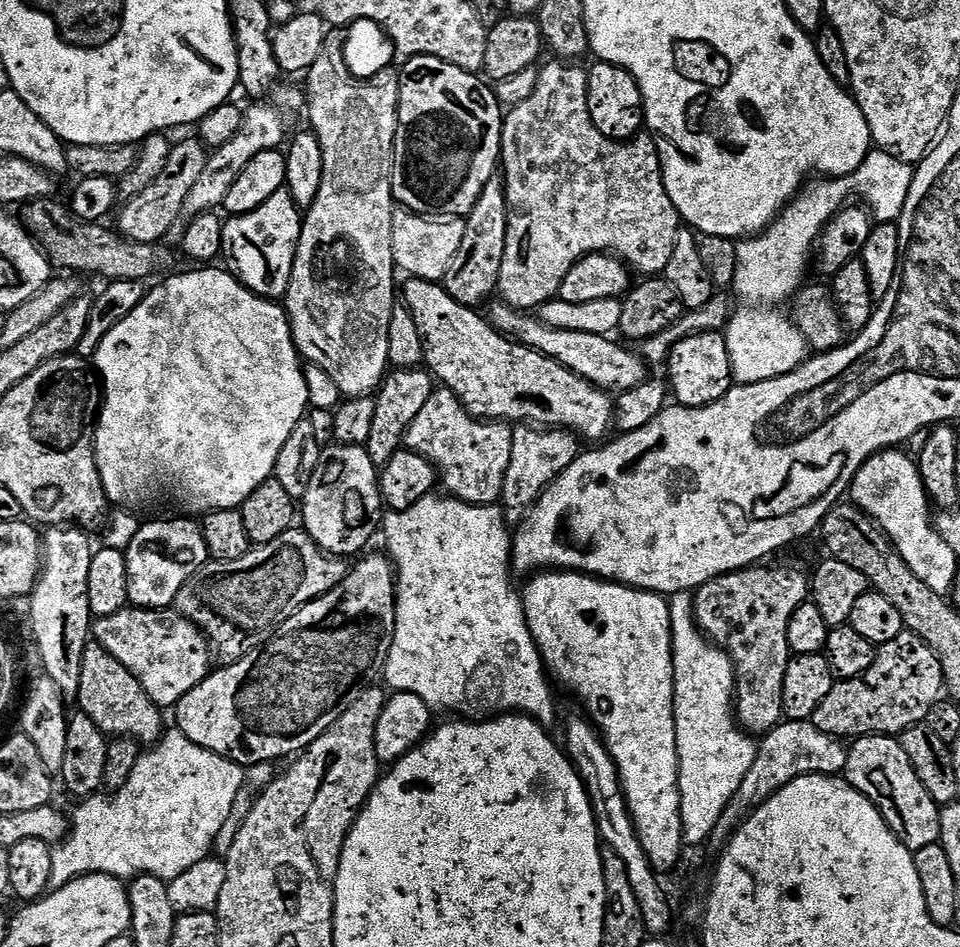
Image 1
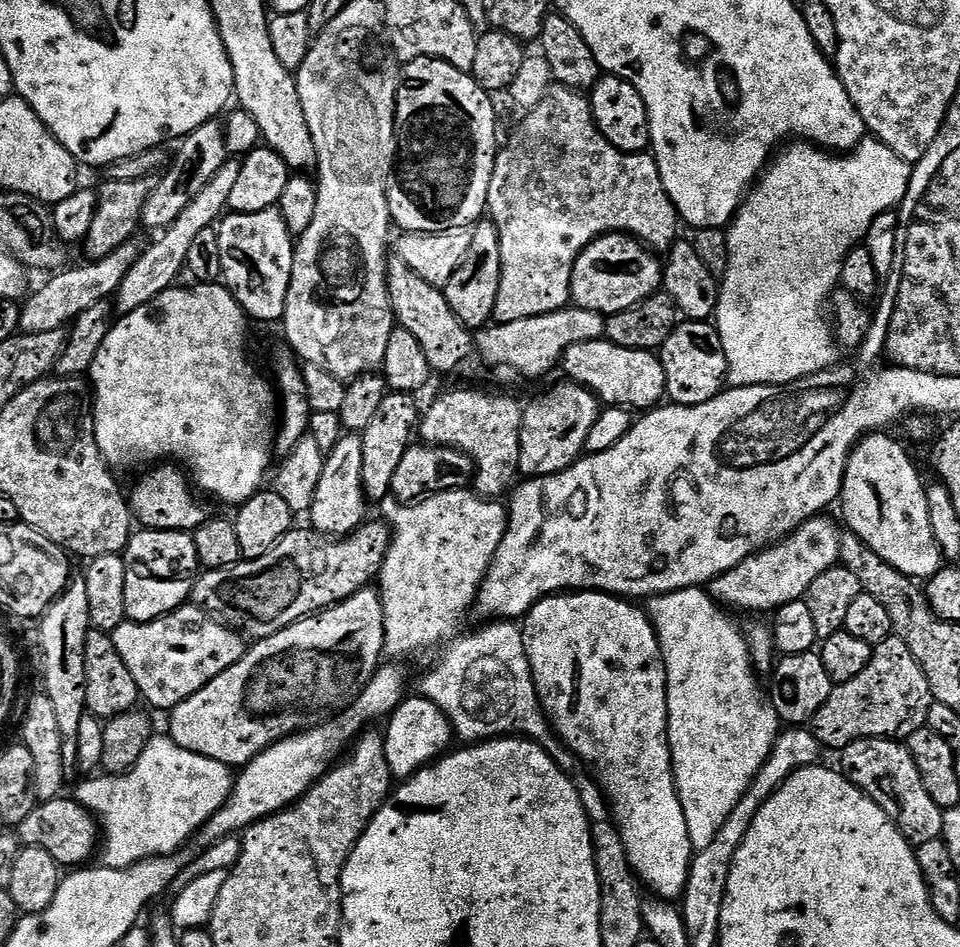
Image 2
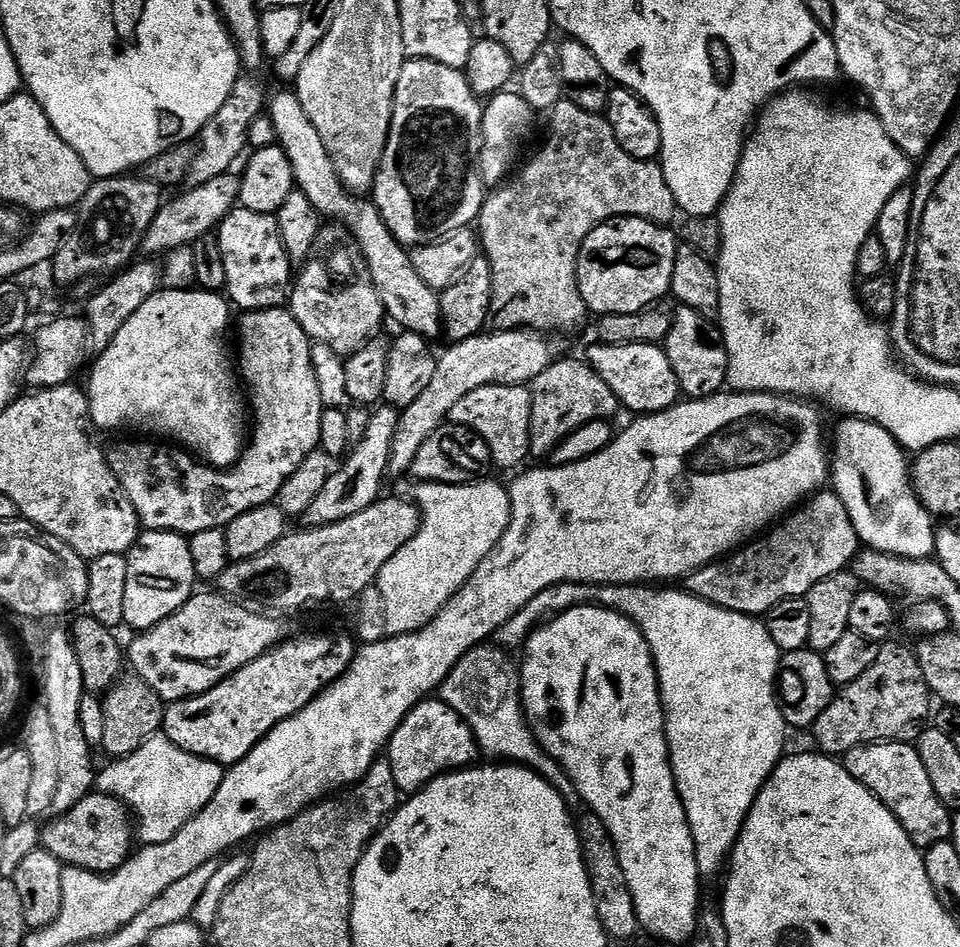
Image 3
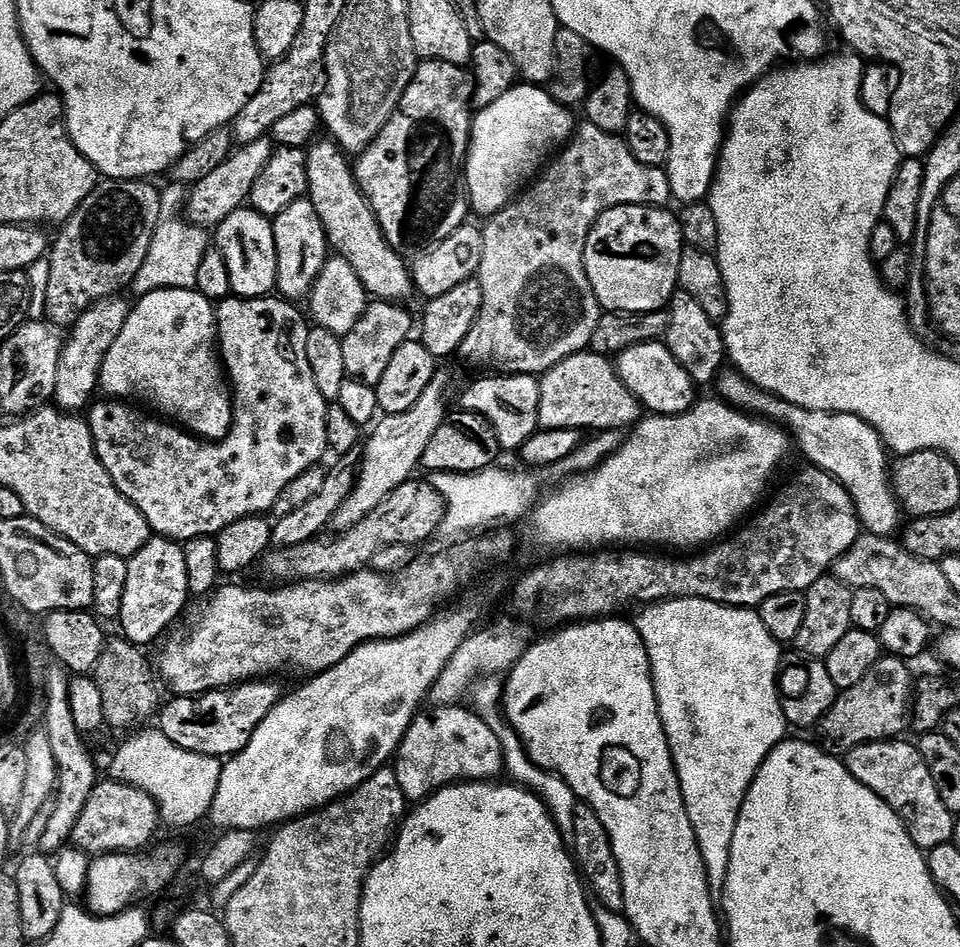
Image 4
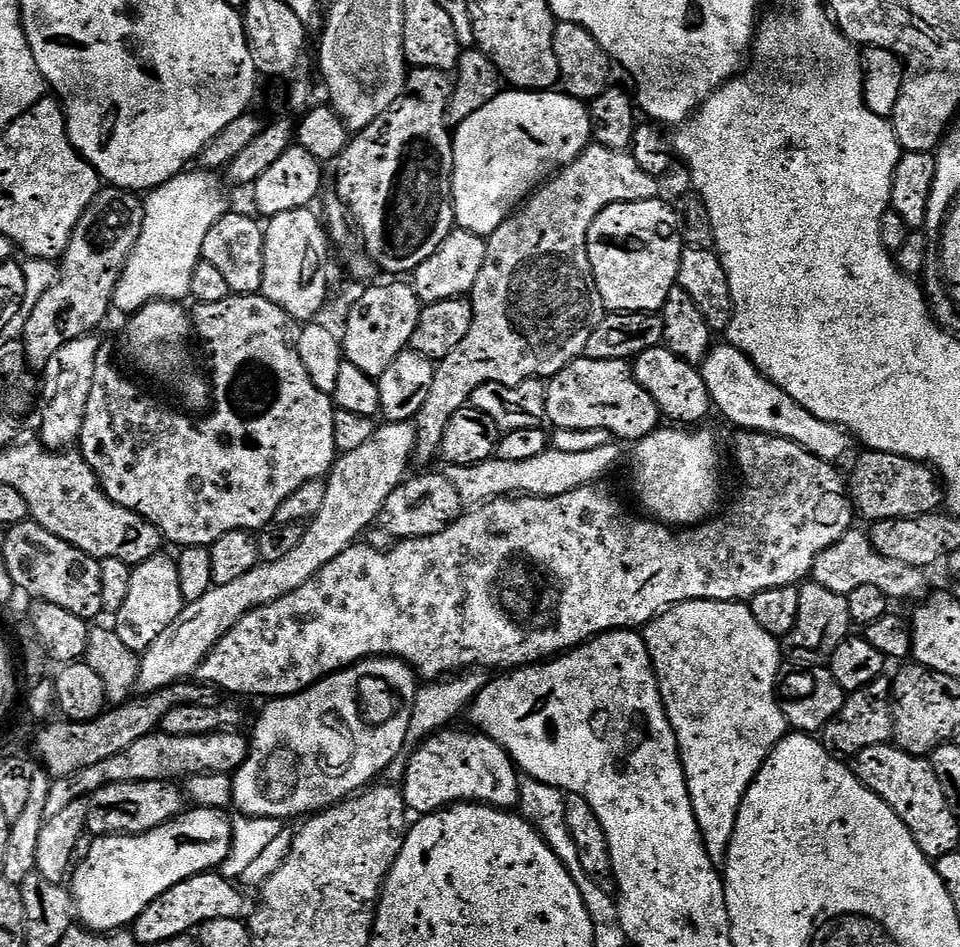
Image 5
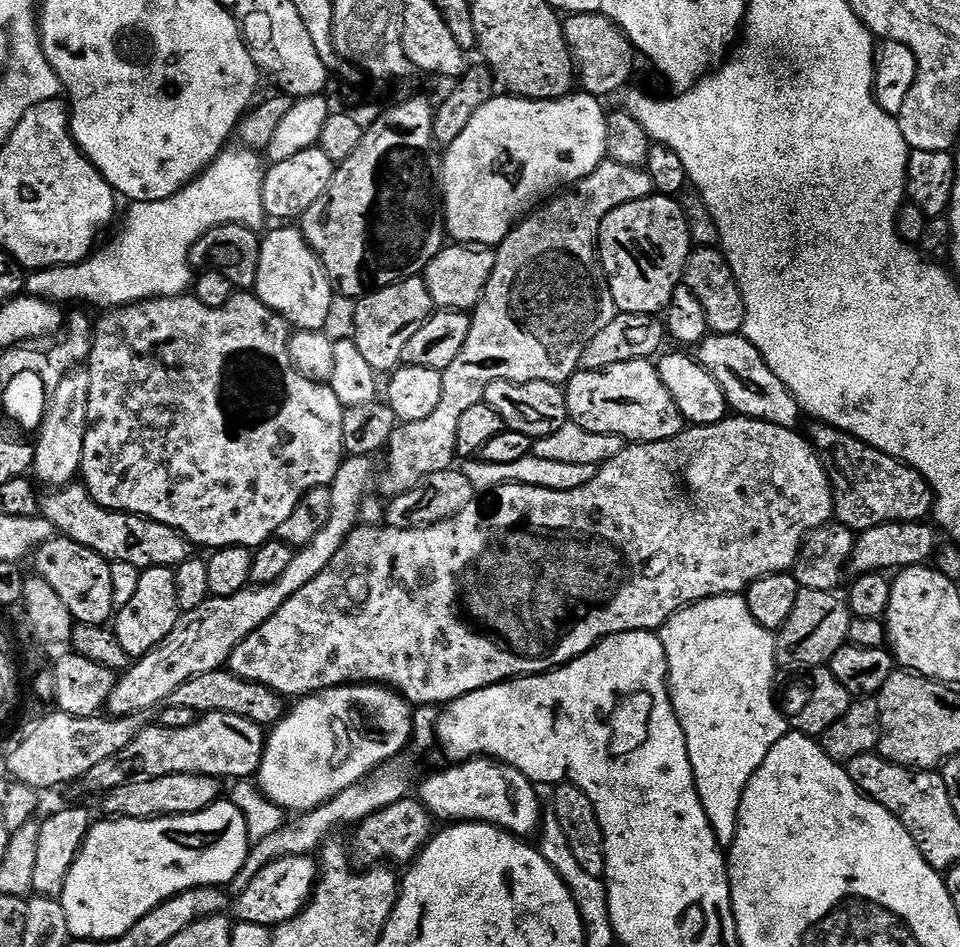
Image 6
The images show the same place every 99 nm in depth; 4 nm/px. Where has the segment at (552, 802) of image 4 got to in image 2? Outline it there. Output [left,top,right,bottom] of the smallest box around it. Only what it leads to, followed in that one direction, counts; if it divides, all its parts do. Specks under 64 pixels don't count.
[419,622,578,773]

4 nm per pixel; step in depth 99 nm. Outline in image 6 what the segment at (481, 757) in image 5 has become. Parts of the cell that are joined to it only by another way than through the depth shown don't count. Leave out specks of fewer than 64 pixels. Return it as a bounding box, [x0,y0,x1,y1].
[418,758,542,838]

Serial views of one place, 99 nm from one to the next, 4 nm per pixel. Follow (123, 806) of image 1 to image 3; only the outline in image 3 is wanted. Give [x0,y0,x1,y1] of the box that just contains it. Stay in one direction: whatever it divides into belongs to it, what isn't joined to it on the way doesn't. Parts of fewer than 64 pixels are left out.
[96,734,208,845]

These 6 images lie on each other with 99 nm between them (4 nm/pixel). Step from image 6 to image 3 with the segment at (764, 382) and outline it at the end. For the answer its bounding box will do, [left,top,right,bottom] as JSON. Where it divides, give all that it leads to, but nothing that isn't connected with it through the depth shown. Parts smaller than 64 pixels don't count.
[830,418,937,559]

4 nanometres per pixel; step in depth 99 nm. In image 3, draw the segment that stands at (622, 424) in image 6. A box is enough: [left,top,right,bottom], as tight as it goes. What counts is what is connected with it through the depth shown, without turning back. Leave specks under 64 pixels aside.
[529,359,621,457]

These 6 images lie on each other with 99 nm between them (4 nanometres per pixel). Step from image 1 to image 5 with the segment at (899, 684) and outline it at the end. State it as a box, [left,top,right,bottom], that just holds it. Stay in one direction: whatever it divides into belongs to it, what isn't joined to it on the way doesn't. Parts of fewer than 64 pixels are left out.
[822,675,894,758]

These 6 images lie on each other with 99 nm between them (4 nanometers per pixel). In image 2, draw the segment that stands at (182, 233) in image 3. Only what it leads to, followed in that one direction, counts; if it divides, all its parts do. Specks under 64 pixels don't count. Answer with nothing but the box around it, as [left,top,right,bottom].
[20,236,144,333]

